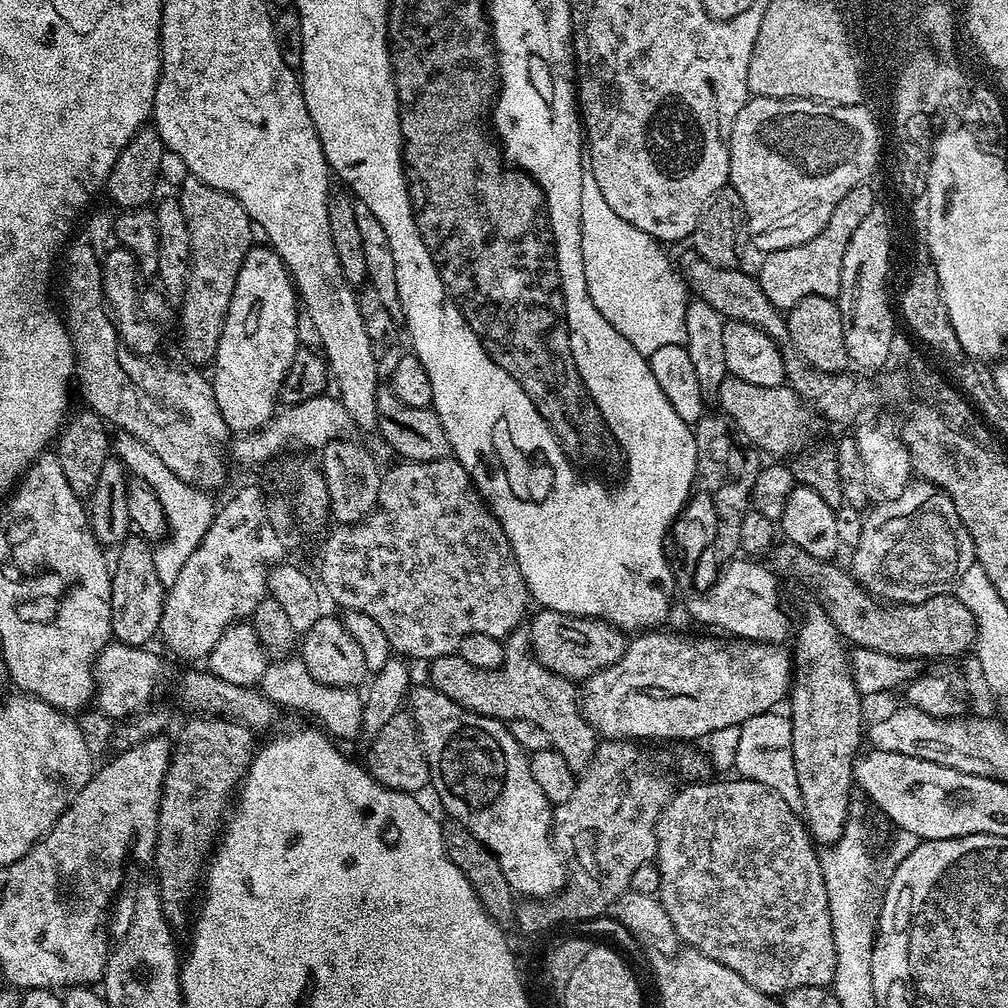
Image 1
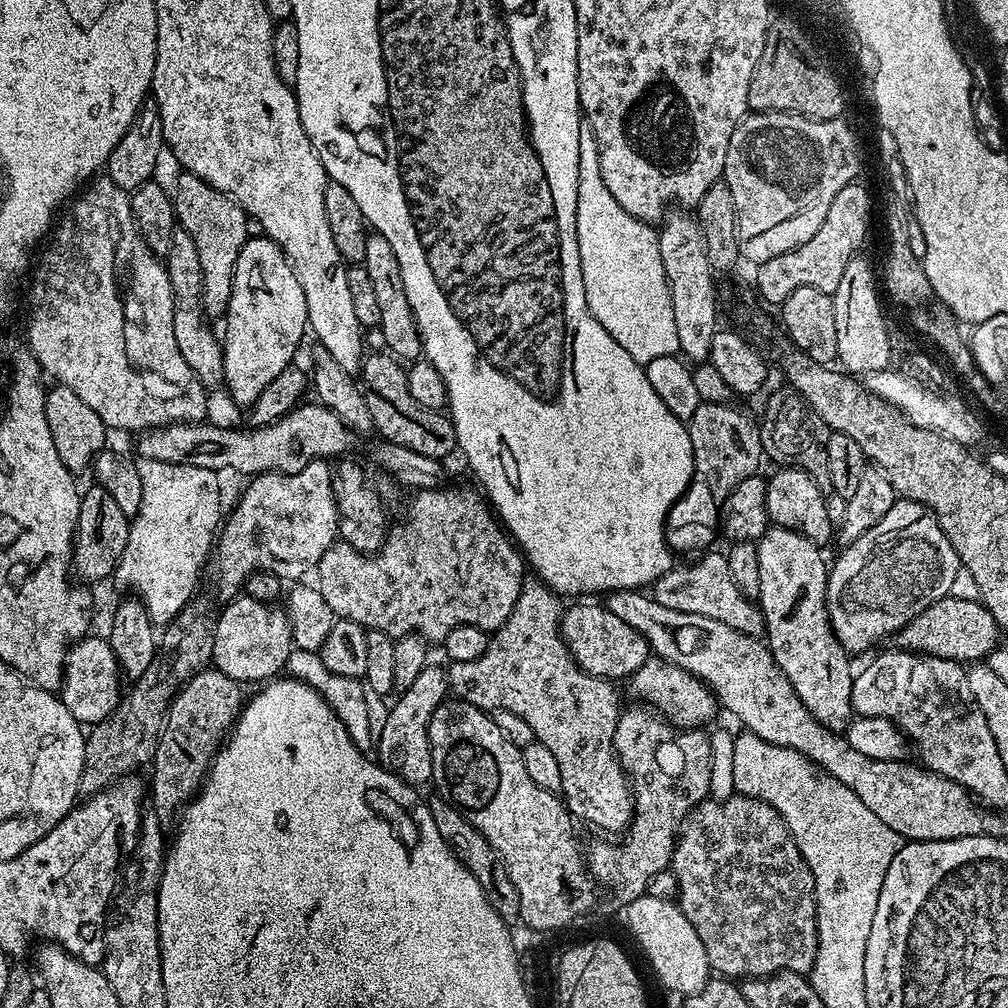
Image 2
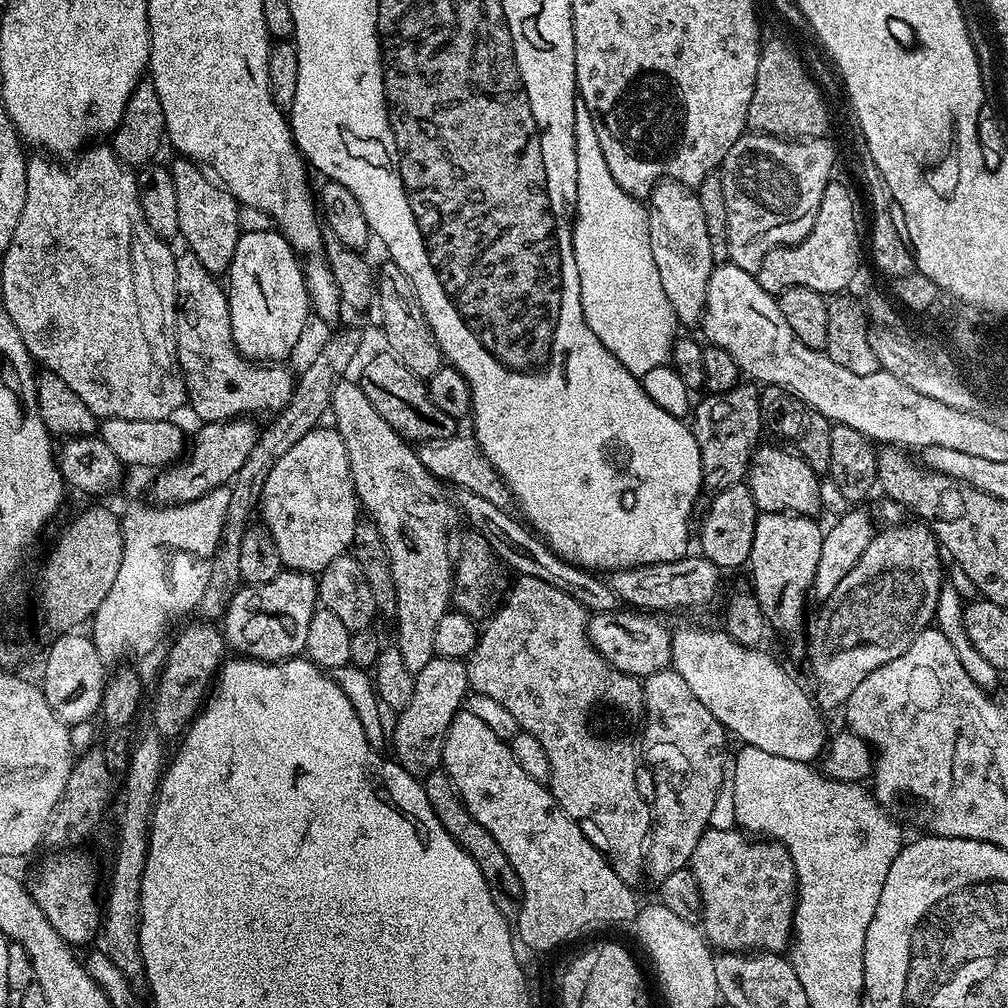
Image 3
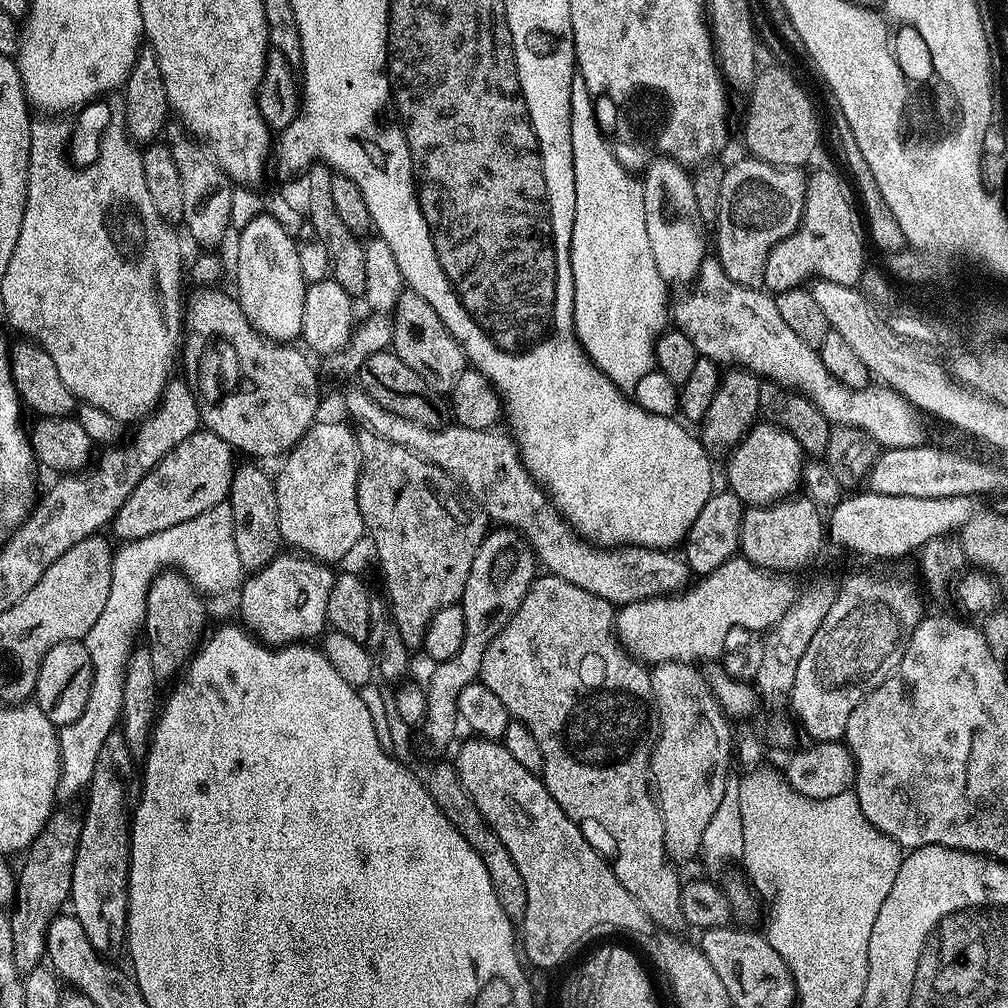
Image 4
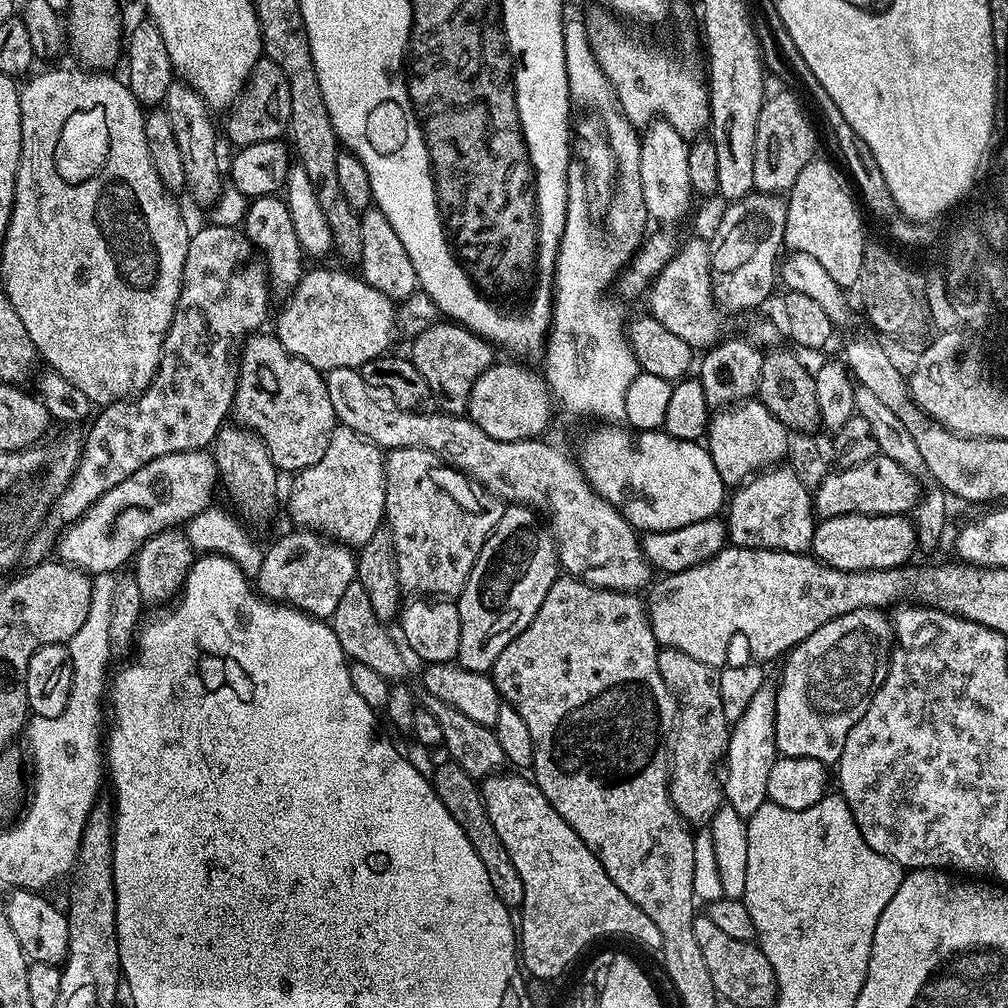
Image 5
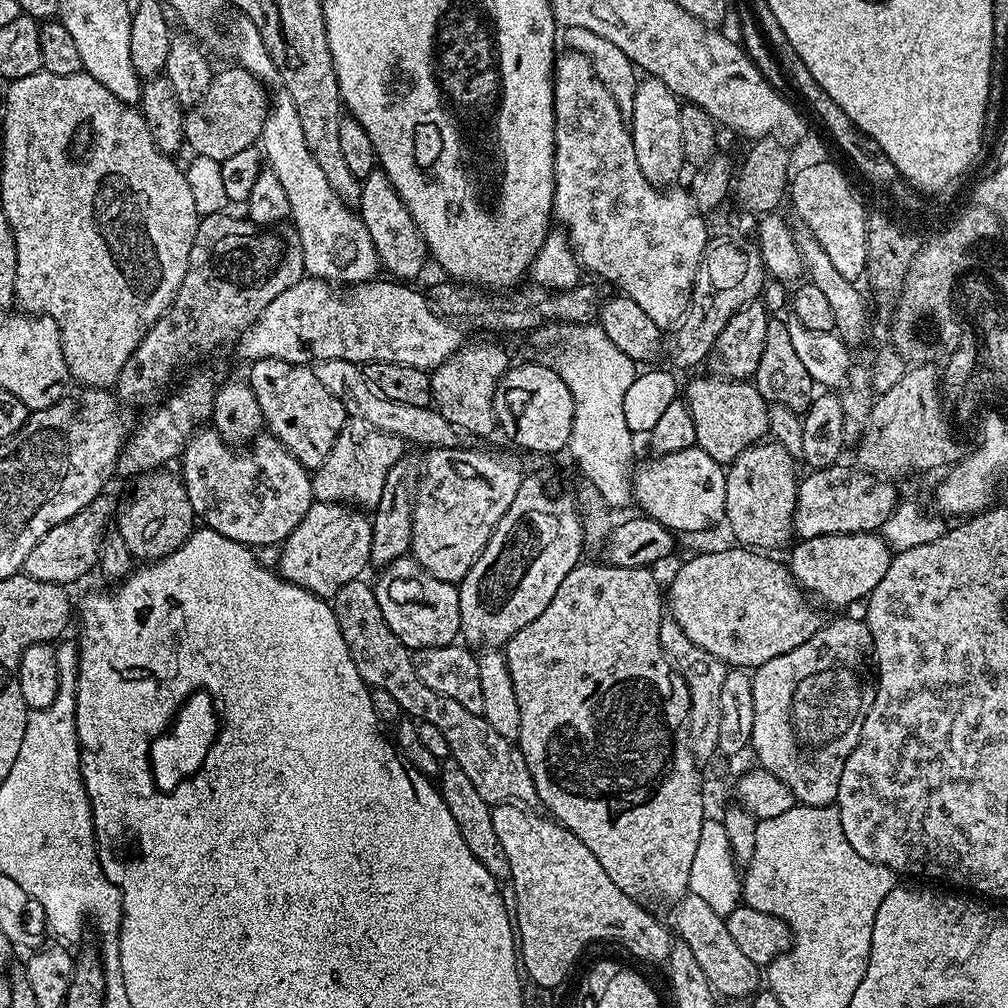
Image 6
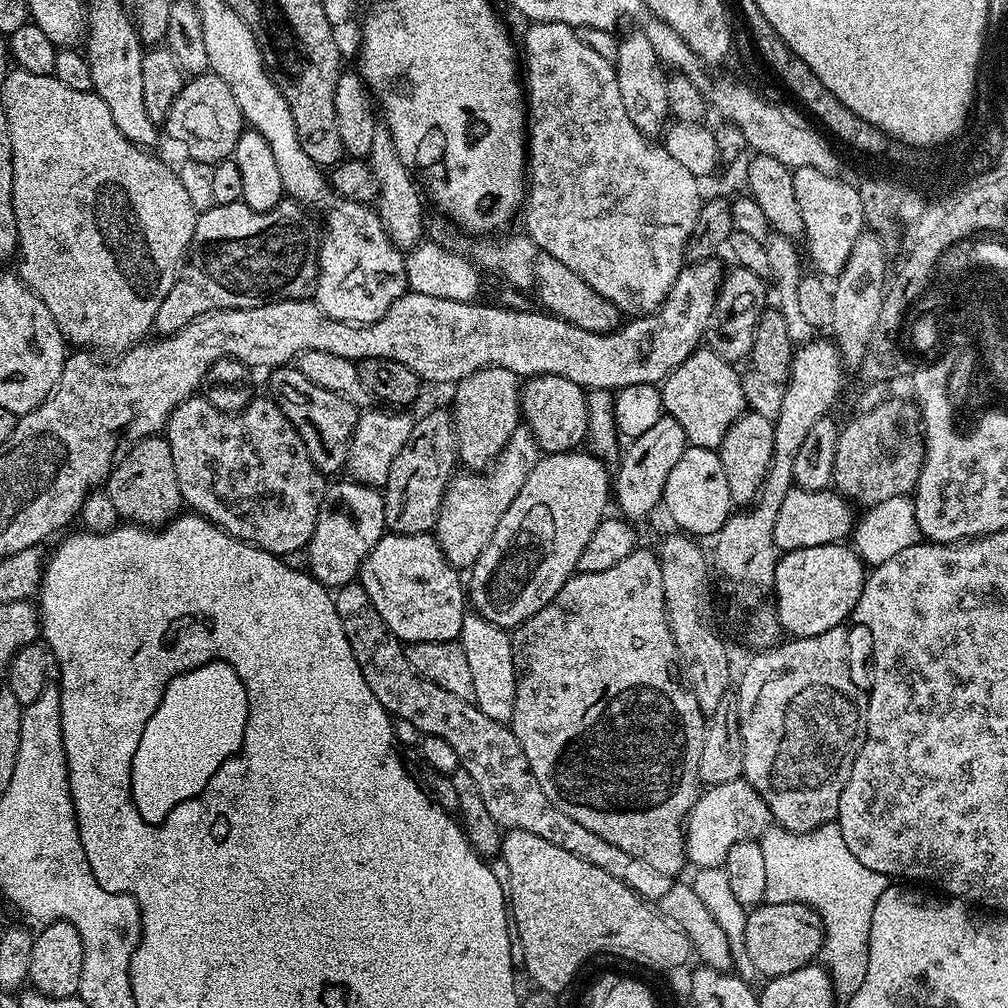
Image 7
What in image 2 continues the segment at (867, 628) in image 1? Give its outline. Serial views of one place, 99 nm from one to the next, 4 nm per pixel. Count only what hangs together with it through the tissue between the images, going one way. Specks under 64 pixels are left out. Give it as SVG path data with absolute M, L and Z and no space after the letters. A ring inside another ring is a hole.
M943 596L922 614L918 614L905 628L895 633L895 647L906 652L922 652L957 662L984 662L1001 643L1002 633L994 614L980 600Z

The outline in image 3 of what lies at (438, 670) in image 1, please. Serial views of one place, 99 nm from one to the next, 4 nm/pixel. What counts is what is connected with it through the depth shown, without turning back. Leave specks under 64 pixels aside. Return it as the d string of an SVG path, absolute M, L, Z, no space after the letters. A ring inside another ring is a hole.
M516 576L514 582L516 585L509 590L508 601L500 609L497 607L491 613L491 616L493 615L492 621L485 628L483 625L474 650L466 658L468 687L472 692L487 694L488 697L495 698L501 706L506 706L506 710L510 710L510 714L514 714L520 729L534 734L534 738L538 738L538 742L542 742L542 750L546 750L546 758L550 758L550 791L556 803L571 820L575 820L579 824L580 829L584 831L586 838L592 845L604 853L612 869L618 874L618 878L622 878L630 886L636 886L640 876L642 880L642 873L646 868L646 845L649 843L652 830L652 810L649 801L640 797L640 788L636 785L638 748L634 743L634 736L632 740L632 724L639 725L644 715L643 683L637 677L618 670L590 642L588 637L590 613L577 600L570 598L570 594L566 594L566 590L558 590L555 586L550 586L550 582L541 582L538 578L530 578L529 576Z

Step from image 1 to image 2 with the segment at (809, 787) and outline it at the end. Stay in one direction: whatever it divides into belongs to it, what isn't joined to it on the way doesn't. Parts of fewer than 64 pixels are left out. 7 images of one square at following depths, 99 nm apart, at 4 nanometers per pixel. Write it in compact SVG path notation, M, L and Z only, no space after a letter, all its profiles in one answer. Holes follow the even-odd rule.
M769 527L763 538L756 544L758 554L758 569L760 594L758 607L764 615L766 625L766 643L774 662L790 678L790 686L802 698L802 706L810 710L810 714L820 724L825 724L833 732L843 733L853 719L852 682L854 667L848 659L850 653L842 647L840 639L832 630L828 617L828 574L829 565L824 565L821 545L810 542L802 534L789 528Z

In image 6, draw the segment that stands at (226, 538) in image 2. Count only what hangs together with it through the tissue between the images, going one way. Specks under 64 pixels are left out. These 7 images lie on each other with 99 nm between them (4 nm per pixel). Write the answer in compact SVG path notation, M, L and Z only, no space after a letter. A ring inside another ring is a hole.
M349 419L338 434L326 462L322 462L320 468L311 473L312 495L316 500L325 500L331 504L346 504L355 506L361 510L375 510L378 506L378 498L382 498L382 486L386 486L386 474L405 455L406 441L394 434L379 432L374 426L370 426L364 420Z

